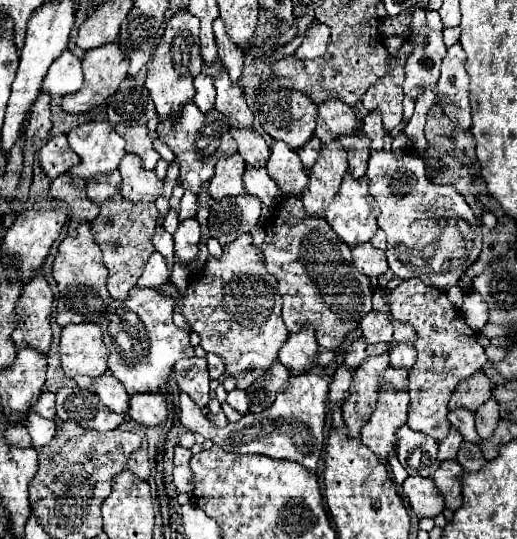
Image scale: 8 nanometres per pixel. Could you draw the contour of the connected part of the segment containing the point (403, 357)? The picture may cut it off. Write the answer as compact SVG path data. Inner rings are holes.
M398 343L390 347L390 363L394 367L410 369L416 359L416 347L412 343Z

